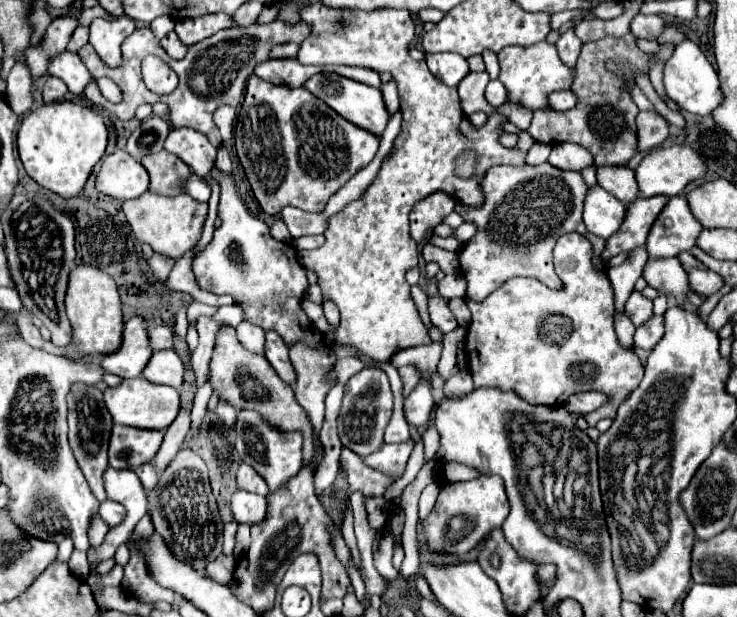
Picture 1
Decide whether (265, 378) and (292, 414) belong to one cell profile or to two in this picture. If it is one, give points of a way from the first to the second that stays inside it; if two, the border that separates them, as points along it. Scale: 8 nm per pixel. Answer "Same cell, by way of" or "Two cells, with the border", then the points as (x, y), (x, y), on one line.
Same cell, by way of (276, 398)

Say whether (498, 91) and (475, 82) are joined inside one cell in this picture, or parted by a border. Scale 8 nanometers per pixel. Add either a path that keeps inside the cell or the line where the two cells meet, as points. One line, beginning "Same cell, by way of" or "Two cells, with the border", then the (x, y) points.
Two cells, with the border (491, 80), (488, 83), (488, 86), (485, 90), (486, 101), (488, 101), (488, 103), (493, 108), (497, 108)

